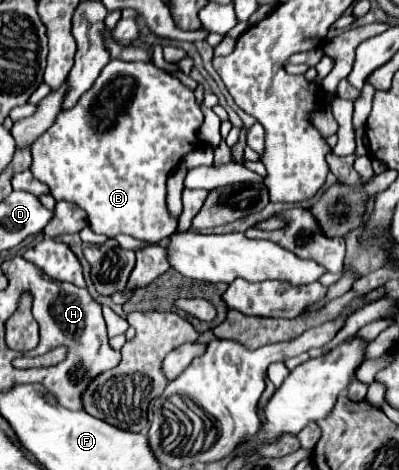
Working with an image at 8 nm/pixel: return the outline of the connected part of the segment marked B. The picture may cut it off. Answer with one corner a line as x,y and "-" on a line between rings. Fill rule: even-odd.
111,60
79,102
69,110
61,110
53,126
33,142
31,172
49,186
55,200
81,206
87,212
87,222
93,232
105,234
107,238
129,234
157,244
177,230
177,220
171,220
165,204
165,180
169,172
201,144
201,124
201,104
193,90
177,76
157,68
153,62

